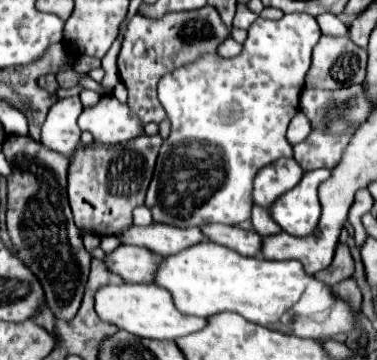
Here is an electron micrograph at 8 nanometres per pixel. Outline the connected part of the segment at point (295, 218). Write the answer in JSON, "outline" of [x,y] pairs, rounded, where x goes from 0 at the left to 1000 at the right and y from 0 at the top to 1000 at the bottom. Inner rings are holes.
{"outline":[[[873,469],[814,475],[804,503],[767,536],[745,542],[714,592],[724,614],[767,653],[814,658],[836,642],[851,597],[851,564],[841,553],[841,519],[878,486]]]}

